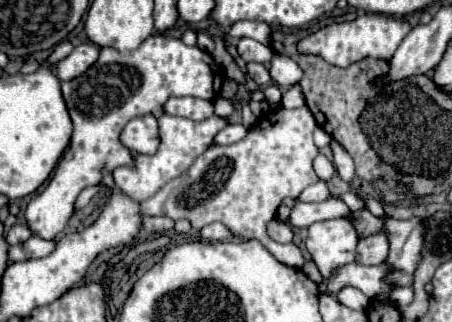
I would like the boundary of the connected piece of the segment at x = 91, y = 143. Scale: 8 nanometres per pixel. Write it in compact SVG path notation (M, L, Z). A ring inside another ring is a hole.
M151 35L131 53L119 53L107 47L101 49L95 65L83 75L61 83L63 99L73 121L73 135L53 179L25 209L25 219L33 233L43 239L55 239L73 215L75 201L85 187L97 185L103 179L103 173L135 165L133 151L121 141L121 131L131 119L143 115L161 117L165 113L163 107L171 97L189 95L215 101L223 81L223 69L207 51L189 47L181 39L169 35Z

